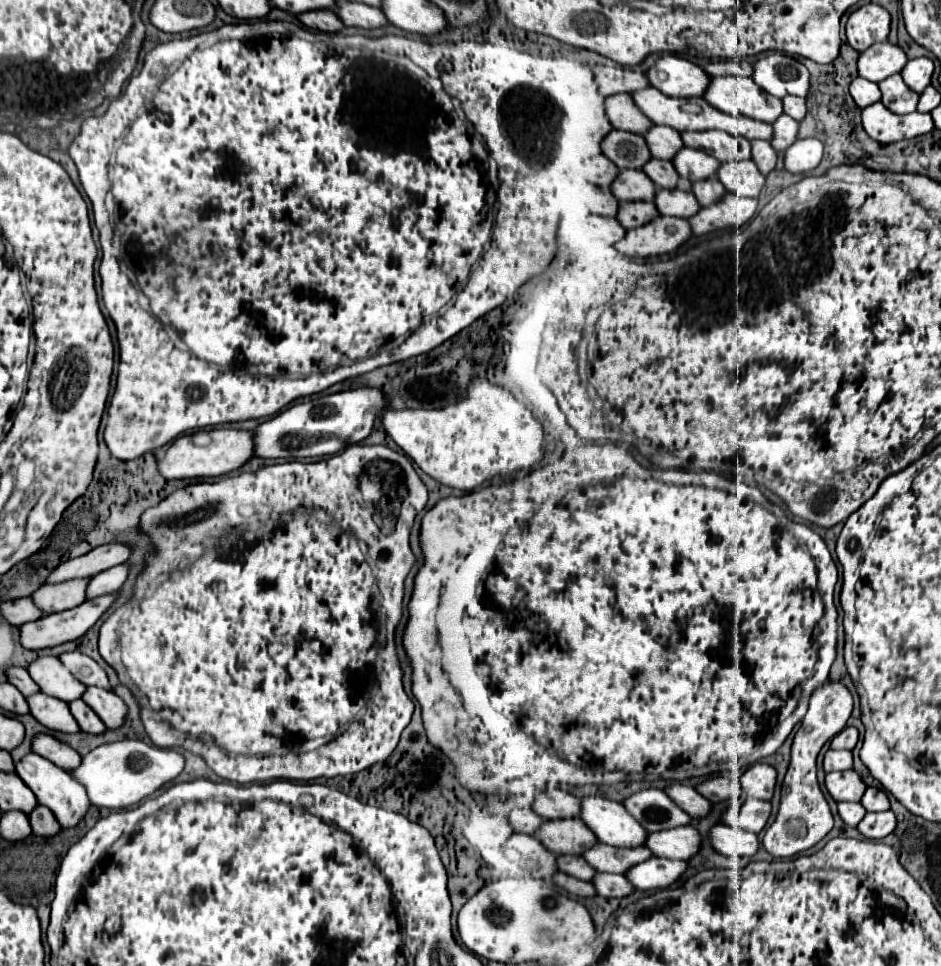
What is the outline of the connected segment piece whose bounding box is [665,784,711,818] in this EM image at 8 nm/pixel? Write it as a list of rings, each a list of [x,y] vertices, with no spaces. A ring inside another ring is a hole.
[[[673,784],[667,790],[667,796],[677,802],[691,818],[705,818],[711,812],[711,802],[703,798],[695,788],[683,786],[683,784]]]

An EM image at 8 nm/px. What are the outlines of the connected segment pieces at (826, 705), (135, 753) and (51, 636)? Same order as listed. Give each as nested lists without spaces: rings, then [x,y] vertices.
[[[827,682],[825,686],[817,688],[809,700],[809,710],[801,722],[799,732],[793,740],[791,750],[791,764],[783,782],[781,790],[781,806],[777,820],[767,826],[763,846],[765,850],[775,858],[791,858],[799,852],[805,852],[813,848],[817,842],[821,842],[833,828],[833,814],[829,810],[829,804],[819,790],[817,784],[817,756],[827,740],[837,736],[853,710],[853,696],[841,682]]]
[[[121,740],[91,750],[87,756],[83,756],[81,766],[73,770],[71,776],[87,788],[91,804],[99,808],[119,810],[141,802],[167,782],[173,782],[183,772],[183,766],[185,758],[175,750],[149,746],[141,740]]]
[[[119,592],[103,594],[99,598],[85,600],[71,610],[49,614],[35,622],[27,622],[21,626],[21,644],[27,650],[41,650],[69,640],[77,640],[101,618],[101,614],[105,614],[113,606],[117,598]]]

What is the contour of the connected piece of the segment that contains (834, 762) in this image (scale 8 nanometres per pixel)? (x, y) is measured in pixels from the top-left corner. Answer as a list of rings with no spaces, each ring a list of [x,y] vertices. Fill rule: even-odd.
[[[827,750],[823,768],[825,768],[825,772],[849,770],[849,768],[853,768],[853,754],[849,750]]]

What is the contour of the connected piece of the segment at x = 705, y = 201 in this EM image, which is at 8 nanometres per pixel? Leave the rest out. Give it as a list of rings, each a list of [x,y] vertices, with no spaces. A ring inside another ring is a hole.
[[[709,178],[703,182],[695,182],[693,194],[701,206],[711,206],[711,202],[719,202],[719,198],[723,198],[723,194],[727,194],[727,190],[717,178]]]

